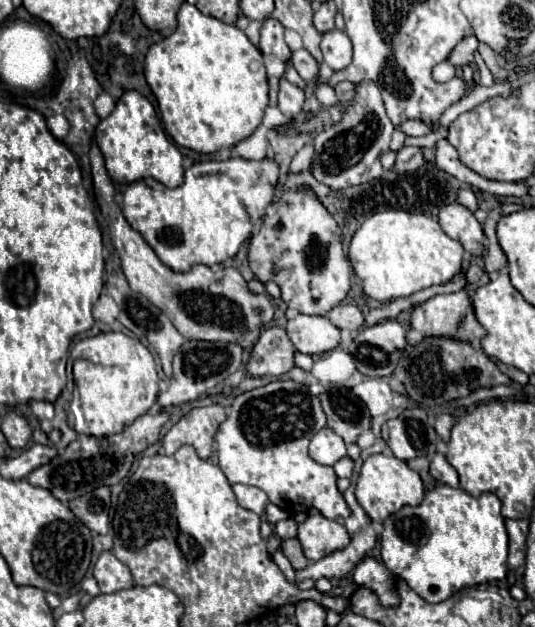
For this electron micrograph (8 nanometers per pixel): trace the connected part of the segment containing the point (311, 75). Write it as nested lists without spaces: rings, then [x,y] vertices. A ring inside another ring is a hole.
[[[304,48],[294,50],[290,56],[290,62],[306,82],[314,82],[318,78],[318,64]]]

